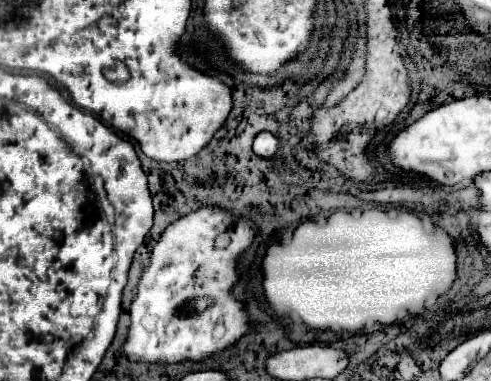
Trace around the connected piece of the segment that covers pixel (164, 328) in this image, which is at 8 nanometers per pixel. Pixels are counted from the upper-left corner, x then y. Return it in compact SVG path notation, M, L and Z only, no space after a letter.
M202 207L176 223L172 223L152 249L150 267L144 271L136 299L130 305L130 333L124 343L124 353L132 361L148 363L178 363L178 361L200 361L216 351L222 351L236 343L244 333L248 333L248 317L244 305L236 301L230 293L232 285L238 281L236 259L244 249L250 247L256 231L248 221L236 221L232 213L218 207Z

